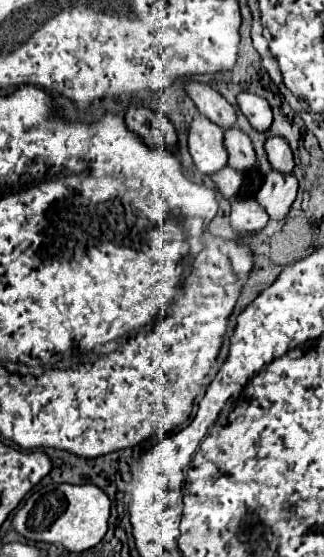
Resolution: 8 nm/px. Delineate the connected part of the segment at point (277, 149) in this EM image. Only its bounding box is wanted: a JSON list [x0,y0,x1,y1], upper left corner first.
[265,134,293,174]

